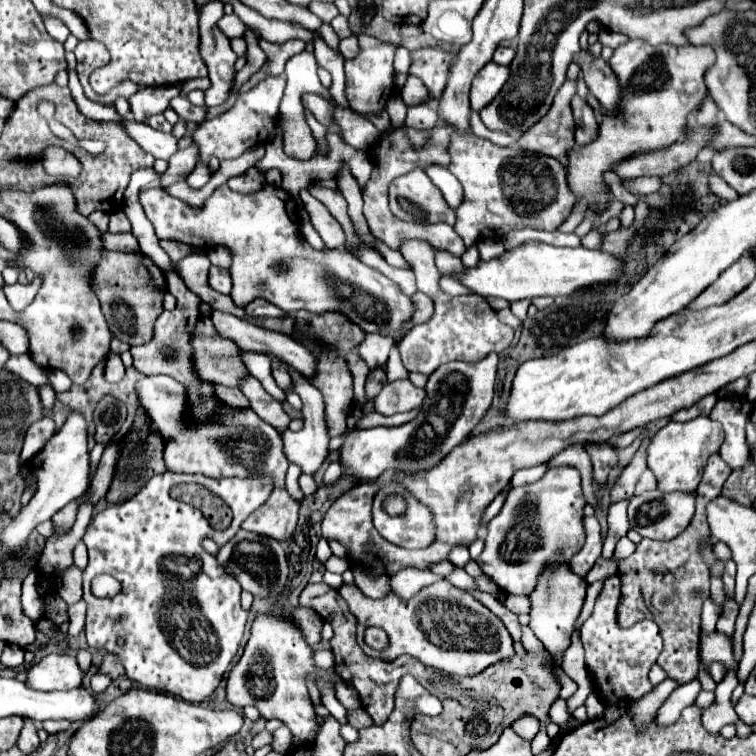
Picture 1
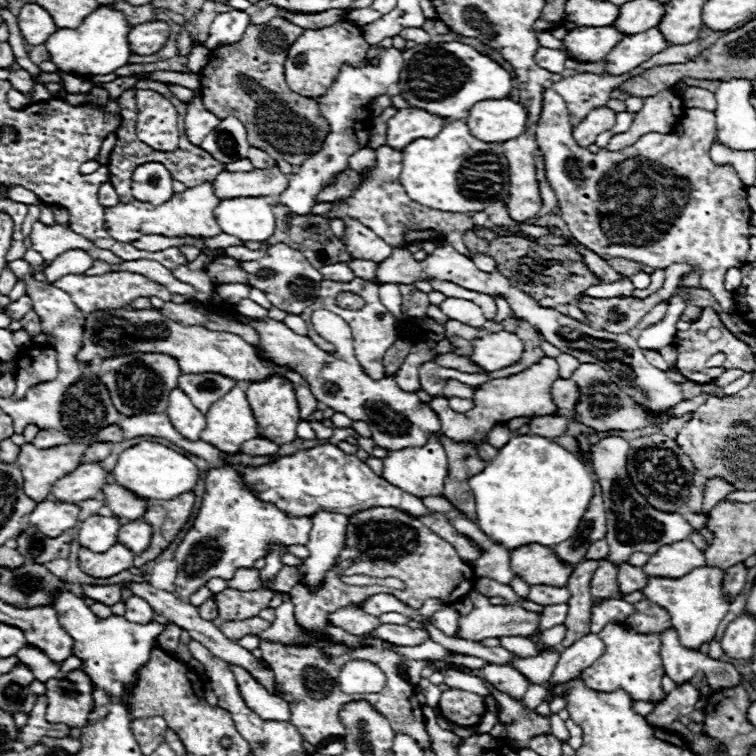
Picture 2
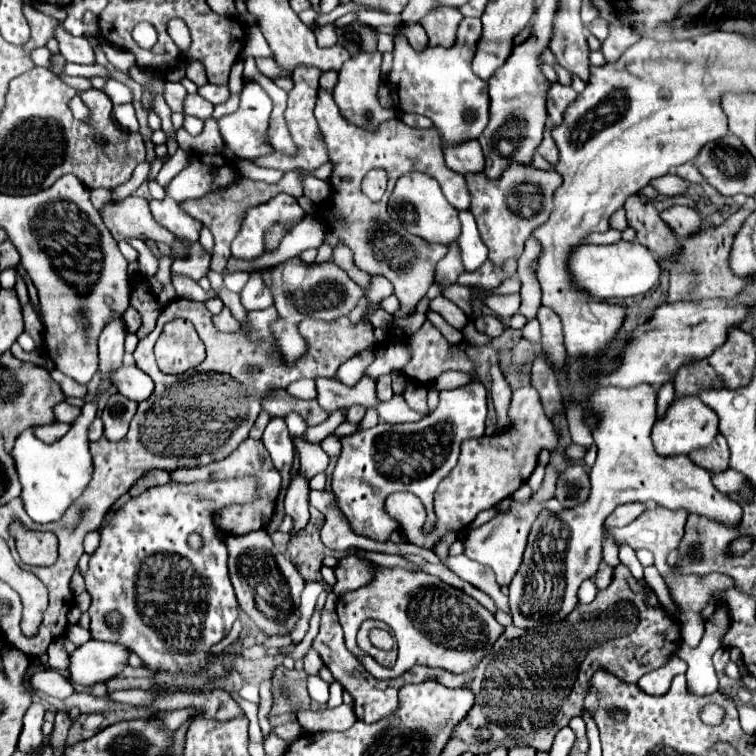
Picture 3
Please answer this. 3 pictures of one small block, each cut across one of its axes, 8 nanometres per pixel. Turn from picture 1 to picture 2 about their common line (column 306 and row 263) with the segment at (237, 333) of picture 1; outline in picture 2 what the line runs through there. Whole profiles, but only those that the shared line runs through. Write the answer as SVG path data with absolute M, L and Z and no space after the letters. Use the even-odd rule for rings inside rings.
M350 260L348 264L350 264L350 268L354 270L354 276L356 276L356 278L368 278L368 282L376 282L376 284L378 284L378 280L376 280L376 268L378 268L378 264L376 264L376 262Z

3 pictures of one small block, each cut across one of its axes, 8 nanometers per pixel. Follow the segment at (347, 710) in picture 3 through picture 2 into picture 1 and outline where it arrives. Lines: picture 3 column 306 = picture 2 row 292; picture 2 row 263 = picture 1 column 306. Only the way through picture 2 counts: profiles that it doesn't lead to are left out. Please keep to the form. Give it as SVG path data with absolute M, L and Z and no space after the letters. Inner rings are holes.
M274 610L256 612L250 632L252 634L250 634L250 640L248 640L248 644L244 648L244 654L242 654L240 662L228 674L226 700L236 708L246 708L246 706L258 708L258 712L260 712L260 716L264 720L276 718L276 720L284 722L284 726L288 726L292 736L294 736L294 746L310 746L310 744L314 744L316 730L318 730L318 720L316 720L314 704L310 700L306 682L308 682L308 676L312 678L312 682L316 682L316 674L320 672L320 668L314 666L314 650L308 646L304 632L290 618L290 612L274 612Z

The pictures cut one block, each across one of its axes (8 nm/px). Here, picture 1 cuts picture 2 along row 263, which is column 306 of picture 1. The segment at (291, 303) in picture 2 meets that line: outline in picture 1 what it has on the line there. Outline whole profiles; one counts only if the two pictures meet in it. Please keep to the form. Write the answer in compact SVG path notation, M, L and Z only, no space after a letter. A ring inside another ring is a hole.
M228 184L218 186L210 198L202 204L202 208L194 208L178 198L168 196L162 188L152 188L140 192L140 204L144 206L144 212L148 220L152 222L156 236L160 240L180 240L190 246L228 246L234 254L230 274L232 274L232 302L240 308L244 308L250 300L256 296L276 304L278 308L286 312L298 312L298 310L310 310L310 312L328 312L328 310L338 310L346 314L352 322L360 324L364 332L372 334L382 334L382 336L394 336L396 332L404 330L404 324L414 316L414 302L408 298L396 282L380 274L378 270L362 264L356 260L350 252L346 250L328 250L328 252L316 252L300 238L298 230L298 206L296 200L282 190L280 186L264 186L256 192L242 194L232 190Z

